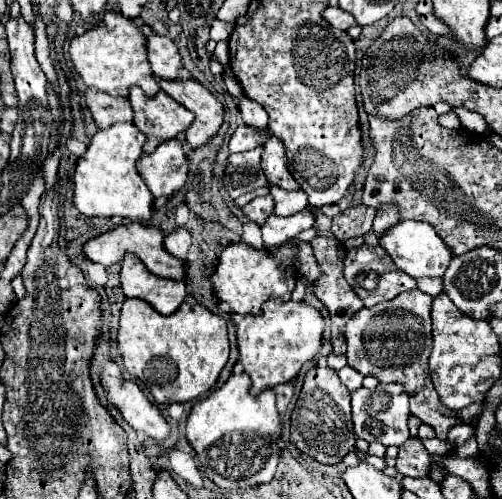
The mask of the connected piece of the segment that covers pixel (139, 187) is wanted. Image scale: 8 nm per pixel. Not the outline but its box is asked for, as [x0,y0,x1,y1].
[74,122,154,222]

